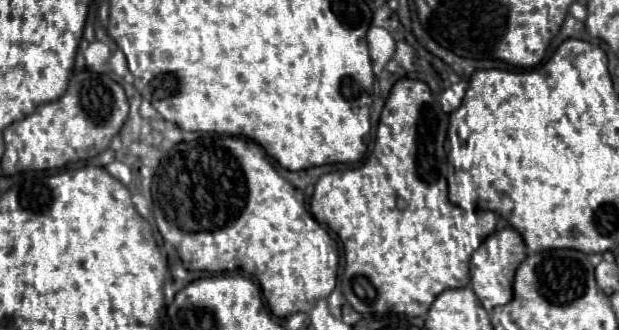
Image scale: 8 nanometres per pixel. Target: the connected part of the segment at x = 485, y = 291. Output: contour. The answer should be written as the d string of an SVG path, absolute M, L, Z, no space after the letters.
M513 227L495 231L472 254L469 262L471 275L469 286L475 291L481 305L487 309L487 313L491 313L493 307L497 307L497 305L505 305L511 301L513 275L515 275L515 269L519 267L519 263L525 259L525 255L527 255L527 247L523 243L523 237L519 237L519 231L515 231Z

